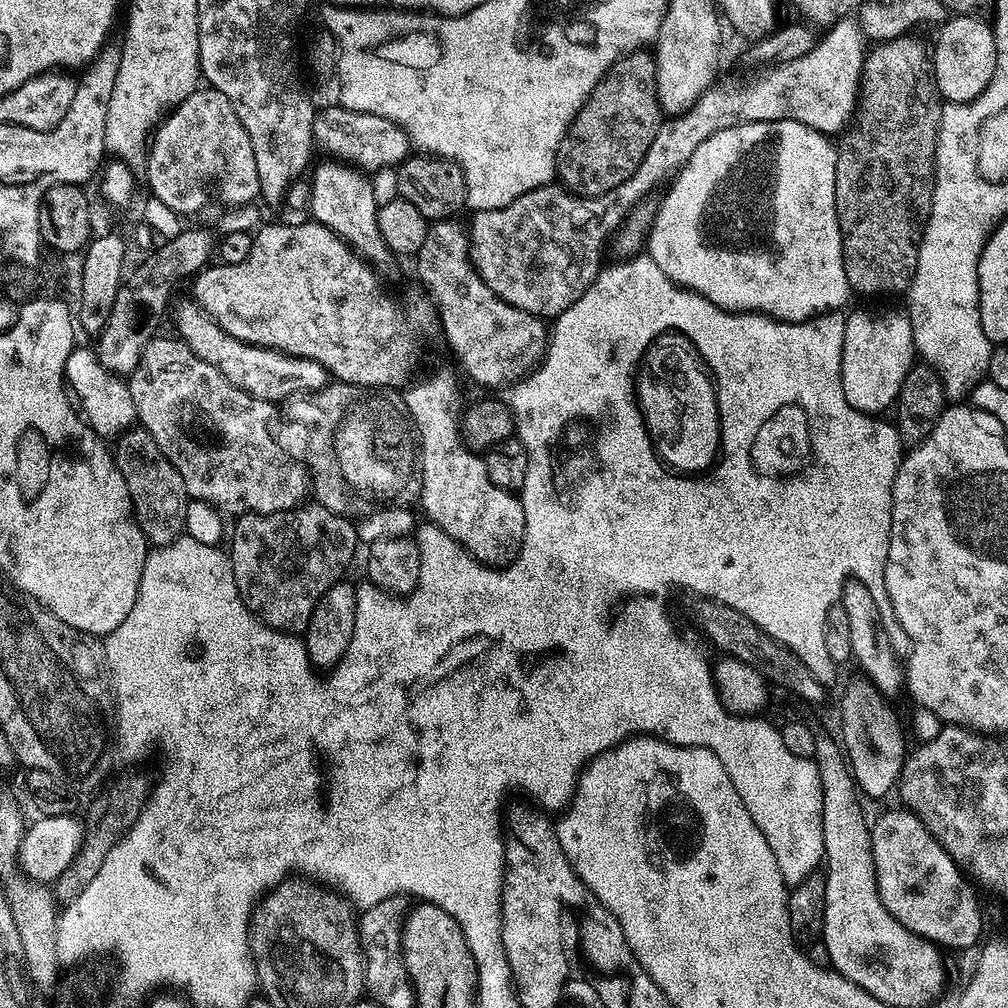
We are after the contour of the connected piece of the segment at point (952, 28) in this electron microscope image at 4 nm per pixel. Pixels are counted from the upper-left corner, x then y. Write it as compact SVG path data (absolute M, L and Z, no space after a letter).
M952 16L939 25L940 33L936 36L936 49L931 49L930 63L936 82L936 90L949 104L968 104L974 98L981 96L990 86L990 78L996 76L998 59L998 36L988 25L987 19L978 16Z

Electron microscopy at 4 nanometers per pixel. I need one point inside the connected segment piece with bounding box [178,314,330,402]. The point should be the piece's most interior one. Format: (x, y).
(266, 374)

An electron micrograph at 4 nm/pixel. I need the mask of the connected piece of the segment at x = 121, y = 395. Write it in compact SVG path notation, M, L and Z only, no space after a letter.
M73 347L70 358L66 358L64 379L67 387L78 405L83 419L93 428L96 435L101 438L115 438L125 428L133 427L136 420L136 407L130 398L130 390L123 379L105 372L91 347L80 347Z

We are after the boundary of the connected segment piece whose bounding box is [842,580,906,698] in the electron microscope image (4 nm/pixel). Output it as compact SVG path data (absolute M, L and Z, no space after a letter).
M851 580L844 585L842 603L846 618L850 618L850 650L854 664L864 671L863 679L886 698L893 698L906 688L906 668L901 657L891 648L890 640L883 629L877 603L873 601L870 591L860 580Z

